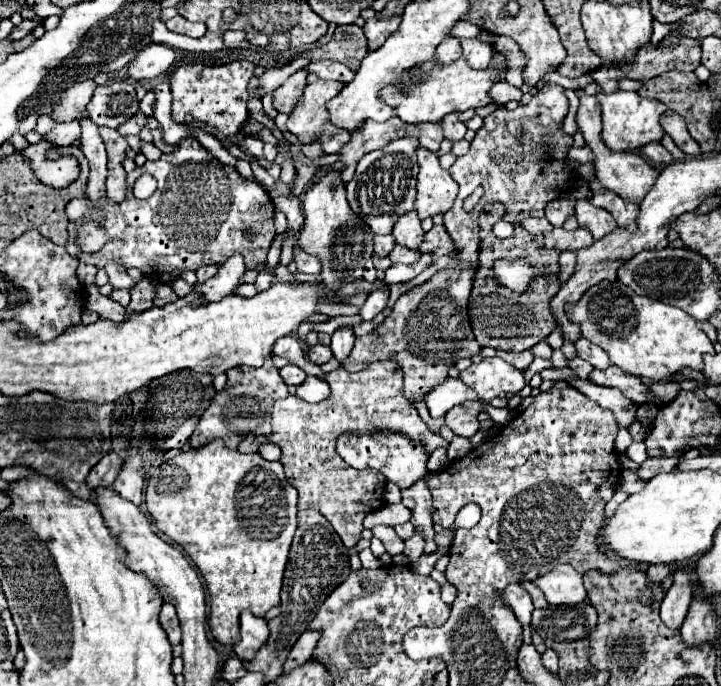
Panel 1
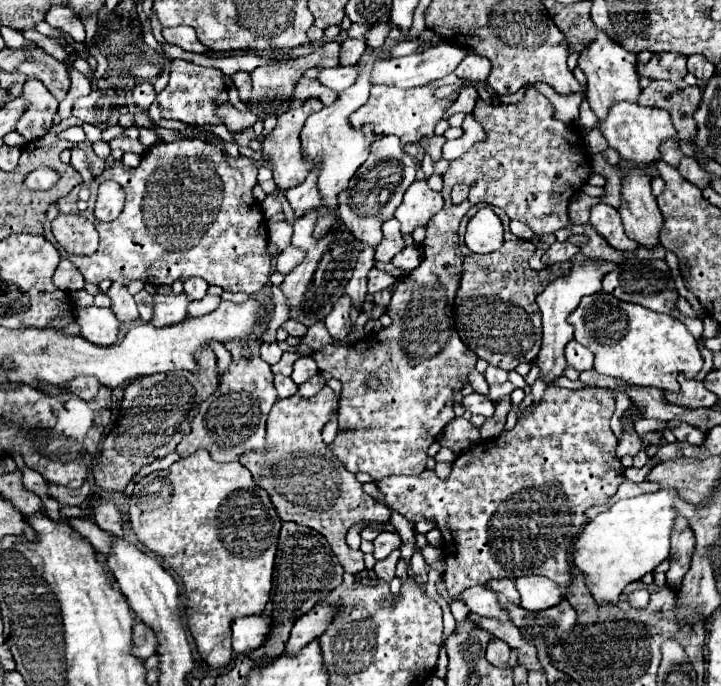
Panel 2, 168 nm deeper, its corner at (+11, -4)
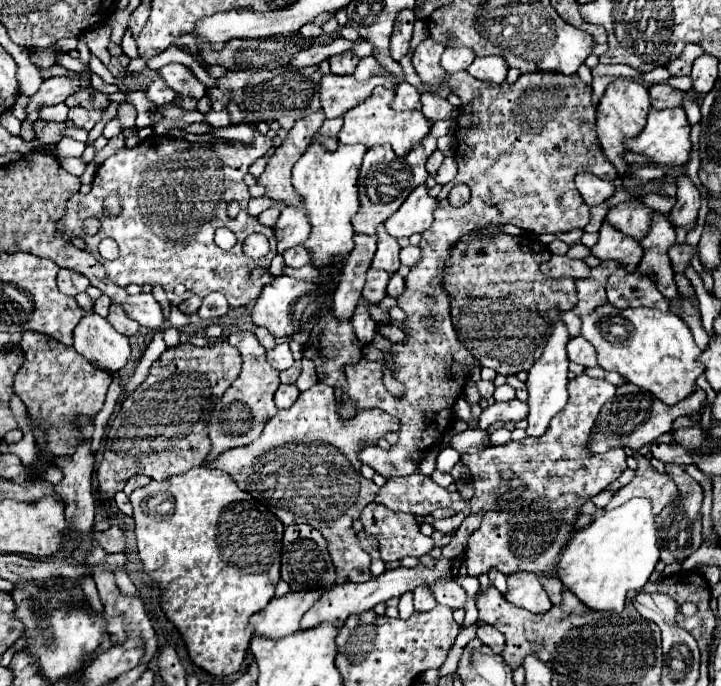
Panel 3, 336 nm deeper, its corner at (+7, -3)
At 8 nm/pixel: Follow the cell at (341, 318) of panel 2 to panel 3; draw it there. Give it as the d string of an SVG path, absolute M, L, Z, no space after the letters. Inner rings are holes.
M354 235L354 251L348 255L344 273L334 293L334 315L340 321L350 321L354 307L362 295L366 283L366 271L372 265L376 253L376 235Z

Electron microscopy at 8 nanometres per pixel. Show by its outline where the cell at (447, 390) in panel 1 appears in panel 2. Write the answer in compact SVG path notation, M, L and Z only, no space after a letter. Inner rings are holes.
M474 392L470 396L466 396L462 400L462 404L464 404L464 410L468 410L472 414L482 414L486 418L490 418L494 414L494 404L486 396L480 396L480 394L474 394Z

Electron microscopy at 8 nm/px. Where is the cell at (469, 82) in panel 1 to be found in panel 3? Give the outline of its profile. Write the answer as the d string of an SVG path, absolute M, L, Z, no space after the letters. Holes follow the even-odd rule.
M376 87L372 91L372 95L364 103L352 107L344 115L344 125L342 125L338 137L324 139L322 141L324 147L330 149L330 151L334 151L340 143L362 143L366 147L390 143L392 149L396 151L396 155L408 155L408 151L428 135L428 131L432 127L432 121L426 119L422 115L422 111L418 111L418 109L412 109L412 111L396 111L396 109L390 107L392 101L394 101L394 91L392 89Z

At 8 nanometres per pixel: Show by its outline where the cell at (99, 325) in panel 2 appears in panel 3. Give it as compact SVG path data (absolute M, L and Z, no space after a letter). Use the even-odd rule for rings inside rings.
M88 313L74 329L72 347L84 355L94 367L116 373L130 357L128 337L118 333L104 317L98 313Z

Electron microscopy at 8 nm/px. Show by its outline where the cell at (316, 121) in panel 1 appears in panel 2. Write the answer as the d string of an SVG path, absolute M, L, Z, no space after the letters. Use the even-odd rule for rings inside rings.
M312 98L312 100L306 100L302 104L302 108L296 108L296 110L288 110L284 114L278 116L278 124L276 128L272 130L270 136L264 138L262 146L264 146L264 160L262 160L262 166L268 166L268 162L272 164L272 174L274 174L274 182L280 190L288 190L288 188L294 188L298 184L302 184L306 180L306 176L310 174L312 170L312 162L304 160L302 158L302 148L300 148L300 130L306 122L306 118L312 114L312 112L318 112L322 110L322 102Z

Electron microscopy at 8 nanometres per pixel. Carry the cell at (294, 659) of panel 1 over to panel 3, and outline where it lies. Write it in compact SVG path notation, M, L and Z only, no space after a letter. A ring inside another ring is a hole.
M436 559L434 567L424 567L424 565L416 565L412 569L408 567L398 567L398 569L390 569L386 573L382 573L380 577L372 577L366 583L342 583L342 585L334 585L332 589L328 589L326 593L322 593L322 597L314 603L312 609L308 609L300 621L300 631L308 631L320 623L332 623L336 627L342 627L346 617L354 615L354 613L362 613L366 609L376 607L378 603L386 603L390 597L400 597L406 591L412 591L416 585L422 583L434 583L440 575L444 575L444 571L448 571L452 567L452 561L448 559Z

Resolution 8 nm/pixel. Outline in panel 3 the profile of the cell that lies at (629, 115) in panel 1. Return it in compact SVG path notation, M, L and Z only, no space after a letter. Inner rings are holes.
M650 107L646 127L632 139L624 139L624 147L638 155L644 155L654 165L684 165L688 161L688 153L692 149L690 143L690 125L686 121L684 109L664 109L656 111Z

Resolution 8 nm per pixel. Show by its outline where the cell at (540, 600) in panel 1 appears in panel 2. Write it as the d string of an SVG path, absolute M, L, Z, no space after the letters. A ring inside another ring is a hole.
M504 578L504 580L492 580L492 582L490 582L490 588L492 588L494 592L500 592L500 594L508 596L514 604L518 604L518 592L516 592L512 580L508 580L508 578Z

